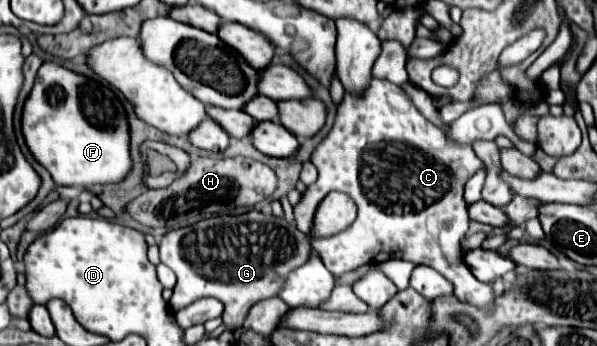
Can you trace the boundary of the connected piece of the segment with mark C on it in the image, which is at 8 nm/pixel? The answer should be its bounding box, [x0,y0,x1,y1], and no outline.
[294,79,494,311]

